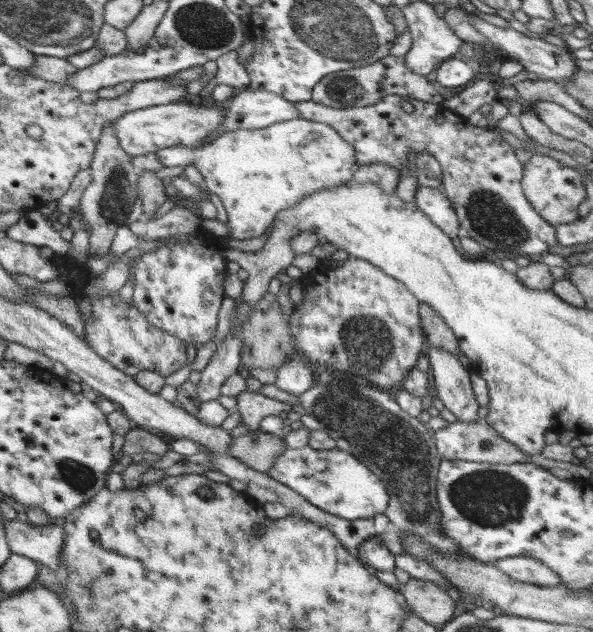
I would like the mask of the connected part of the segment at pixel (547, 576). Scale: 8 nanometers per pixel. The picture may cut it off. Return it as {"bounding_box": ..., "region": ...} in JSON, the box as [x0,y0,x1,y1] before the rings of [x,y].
{"bounding_box":[494,557,560,587],"region":[[[506,557],[494,561],[494,566],[514,581],[540,587],[559,587],[560,578],[548,566],[535,558]]]}

